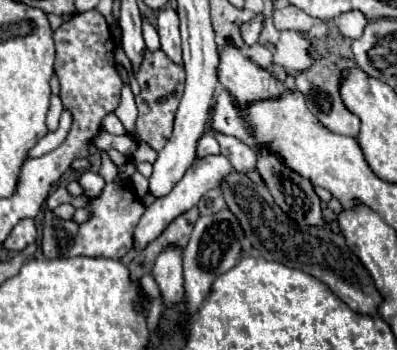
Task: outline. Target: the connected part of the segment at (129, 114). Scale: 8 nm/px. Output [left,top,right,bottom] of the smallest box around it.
[116,85,138,133]

